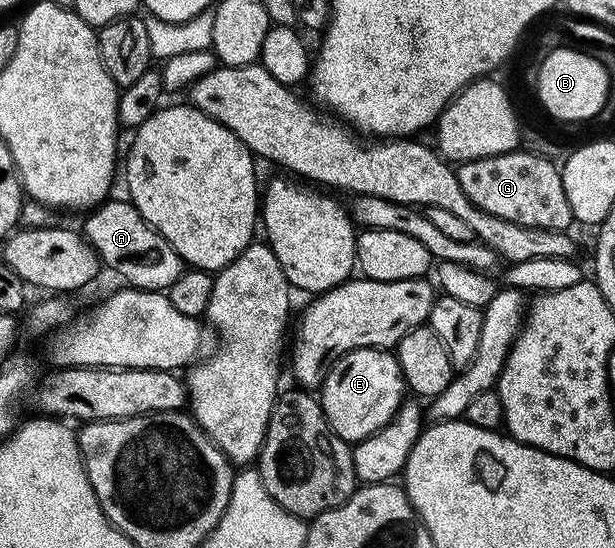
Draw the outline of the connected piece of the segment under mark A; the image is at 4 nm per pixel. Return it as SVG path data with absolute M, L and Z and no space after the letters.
M125 198L103 201L89 212L86 219L84 237L94 246L99 260L106 263L131 287L138 287L142 291L165 292L180 277L184 264L168 245L168 241L155 227L150 227L148 221L135 209L133 203Z

